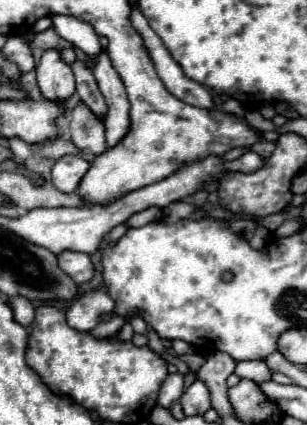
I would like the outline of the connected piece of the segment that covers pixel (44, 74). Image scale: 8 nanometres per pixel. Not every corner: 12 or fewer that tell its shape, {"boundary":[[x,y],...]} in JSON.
{"boundary":[[58,49],[36,65],[46,99],[68,99],[76,91],[72,67]]}

